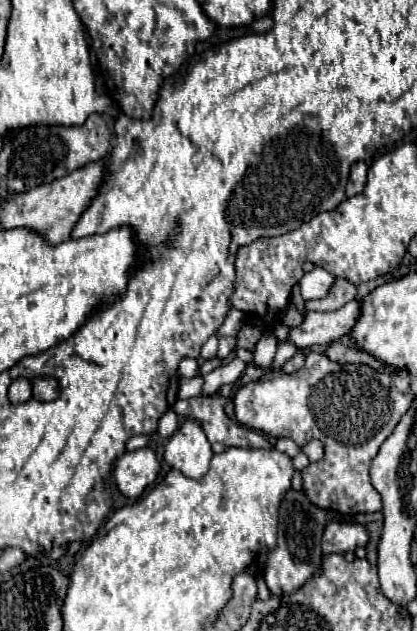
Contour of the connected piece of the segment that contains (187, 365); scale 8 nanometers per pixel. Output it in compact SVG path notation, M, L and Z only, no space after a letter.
M183 358L183 360L179 362L177 372L179 372L181 378L193 378L193 376L199 374L199 364L197 364L195 358Z

